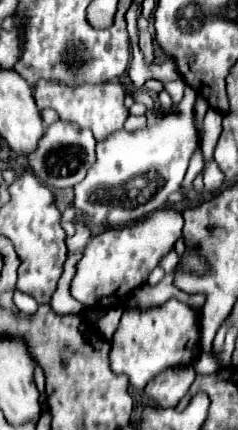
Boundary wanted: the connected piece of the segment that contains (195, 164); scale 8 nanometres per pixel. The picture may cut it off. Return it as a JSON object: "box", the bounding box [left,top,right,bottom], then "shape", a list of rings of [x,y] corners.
{"box":[181,146,203,196],"shape":[[[200,146],[200,148],[198,148],[198,150],[196,150],[192,155],[188,170],[181,185],[184,196],[186,196],[188,190],[191,188],[194,176],[196,176],[200,170],[203,170],[203,167],[203,153]]]}

